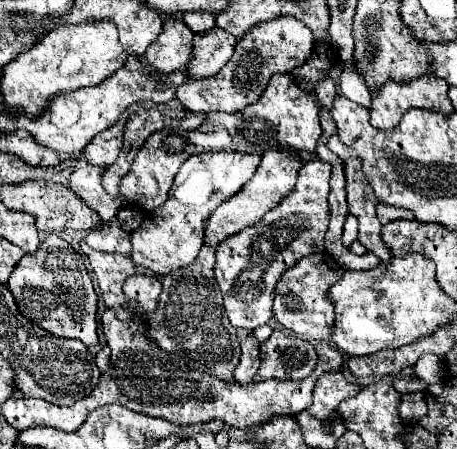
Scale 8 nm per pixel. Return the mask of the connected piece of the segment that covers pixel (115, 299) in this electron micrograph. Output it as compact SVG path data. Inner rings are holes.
M85 241L80 242L80 247L90 259L90 265L98 277L98 285L102 289L102 299L106 307L126 307L128 301L122 293L122 283L132 273L142 273L128 257L122 259L118 253L100 253L90 249Z

